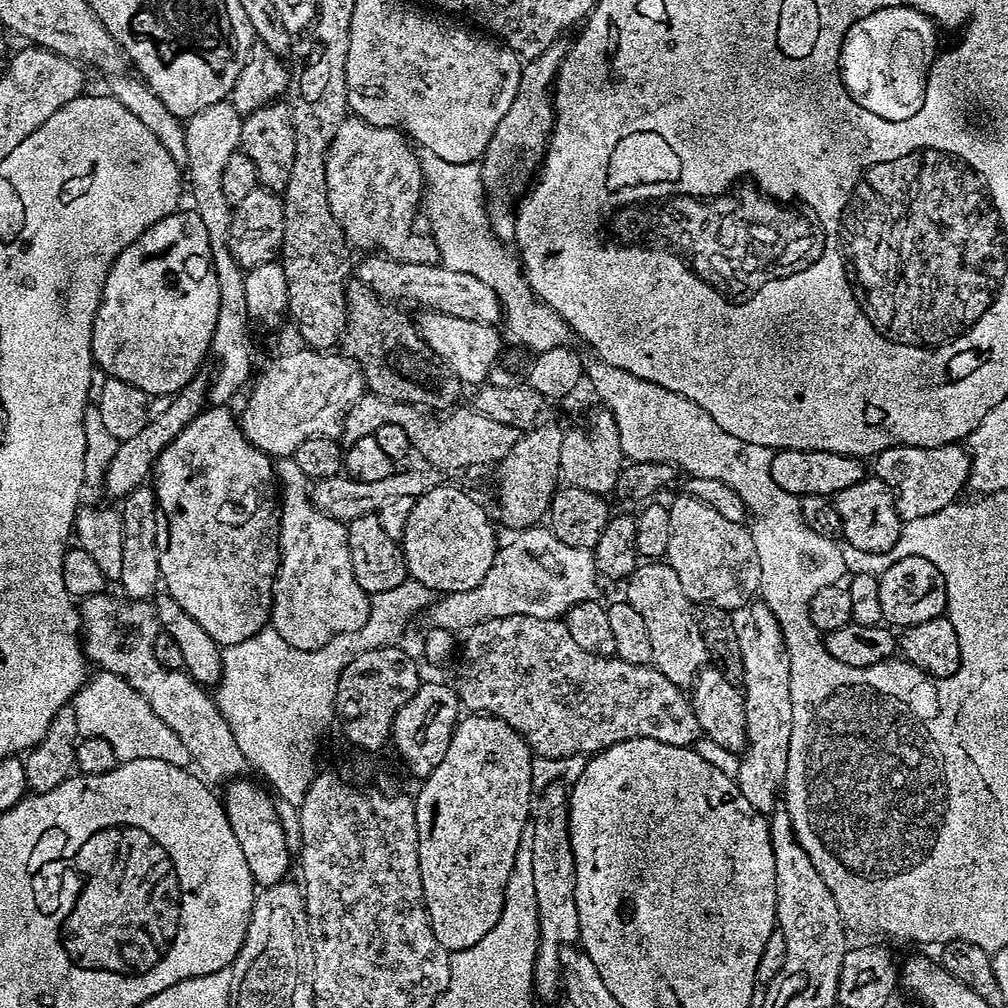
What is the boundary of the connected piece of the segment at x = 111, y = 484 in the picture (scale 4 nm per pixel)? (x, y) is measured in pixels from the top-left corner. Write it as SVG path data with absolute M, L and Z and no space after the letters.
M200 374L193 376L184 388L179 388L163 405L161 411L144 424L142 430L138 430L138 434L134 434L134 438L126 438L117 443L114 458L110 458L110 466L104 475L103 491L106 490L118 498L125 498L153 475L156 459L160 457L164 445L175 438L205 407L209 381L205 378L203 380L202 376Z

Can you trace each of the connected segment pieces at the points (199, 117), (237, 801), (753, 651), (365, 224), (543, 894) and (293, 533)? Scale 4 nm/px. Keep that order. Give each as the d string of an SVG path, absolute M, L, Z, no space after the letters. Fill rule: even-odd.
M221 102L206 106L198 114L187 117L184 124L186 138L186 180L192 183L192 200L196 204L208 204L212 200L212 192L217 191L221 172L233 159L234 151L240 141L241 113L232 109L231 103Z
M233 779L225 787L229 788L225 790L224 796L222 792L224 813L230 830L234 832L234 838L238 842L238 850L242 850L242 858L246 858L246 866L253 881L260 886L279 884L287 877L284 875L288 872L289 841L276 814L273 797L259 783L251 784L244 779Z
M749 602L735 609L734 623L744 667L742 691L746 710L746 743L739 757L740 769L735 781L746 802L750 802L756 812L768 814L777 807L788 761L792 729L790 660L784 645L784 632L768 604Z
M345 118L345 119L341 120L340 125L338 125L338 127L336 128L336 133L334 134L332 141L330 141L330 143L328 143L328 147L326 149L326 155L324 156L324 190L328 197L329 210L332 212L332 216L334 217L334 219L336 219L337 224L340 225L340 230L341 230L343 239L345 239L345 238L348 239L349 242L352 243L353 246L356 248L368 248L368 249L364 249L364 250L375 250L377 253L383 254L391 259L402 260L402 261L408 262L413 259L413 256L412 256L412 219L415 218L416 208L417 208L417 212L418 212L418 205L421 203L421 200L422 200L422 177L420 175L420 162L419 162L419 159L417 158L417 155L416 154L413 155L408 150L407 146L404 145L404 143L406 143L405 137L403 135L401 135L401 133L399 131L397 131L397 129L376 128L374 125L368 124L367 122L365 122L365 120L362 120L359 118Z
M557 782L542 789L530 808L530 835L534 860L534 898L538 900L540 934L536 946L536 960L532 970L535 995L552 1000L562 988L560 978L560 949L577 943L578 910L574 902L574 854L568 841L569 789ZM564 786L564 788L563 788ZM537 799L537 800L536 800Z
M290 458L275 461L274 472L278 477L278 527L280 529L280 563L272 582L270 597L270 626L288 643L298 650L313 652L330 638L358 630L368 617L369 593L358 586L348 550L348 530L345 521L335 520L312 503L310 481Z

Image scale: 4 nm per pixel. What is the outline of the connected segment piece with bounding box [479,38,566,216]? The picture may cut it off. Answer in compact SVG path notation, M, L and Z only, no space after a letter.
M560 38L553 41L546 51L521 67L520 85L516 88L514 102L510 102L510 110L506 110L502 122L498 122L490 134L490 142L484 147L482 163L479 165L480 184L485 194L492 199L493 210L500 216L513 211L514 205L527 193L544 163L554 123L554 96L550 89L564 61L566 44L563 42Z

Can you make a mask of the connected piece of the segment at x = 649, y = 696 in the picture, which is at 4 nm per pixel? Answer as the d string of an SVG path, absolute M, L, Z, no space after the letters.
M495 616L469 629L465 638L452 678L459 705L469 713L497 717L506 722L523 737L535 757L574 758L640 737L684 748L695 745L703 737L691 699L655 666L582 651L561 619Z

